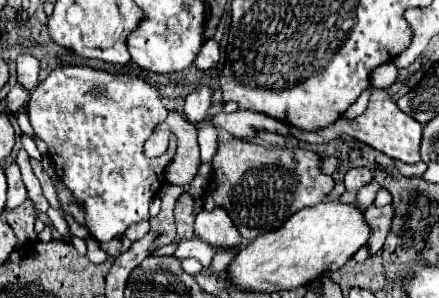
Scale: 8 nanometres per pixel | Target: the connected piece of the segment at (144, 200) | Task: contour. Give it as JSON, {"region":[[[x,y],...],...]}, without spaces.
{"region":[[[57,67],[31,93],[31,113],[27,103],[27,115],[35,135],[47,145],[57,177],[83,205],[91,237],[95,237],[99,243],[111,241],[121,237],[129,225],[149,219],[149,201],[163,185],[163,177],[159,175],[165,171],[167,163],[171,163],[177,147],[177,137],[171,137],[169,149],[161,157],[147,159],[143,155],[143,143],[151,137],[157,123],[165,121],[169,115],[161,103],[161,91],[155,85],[141,77],[115,75],[91,67]]]}

